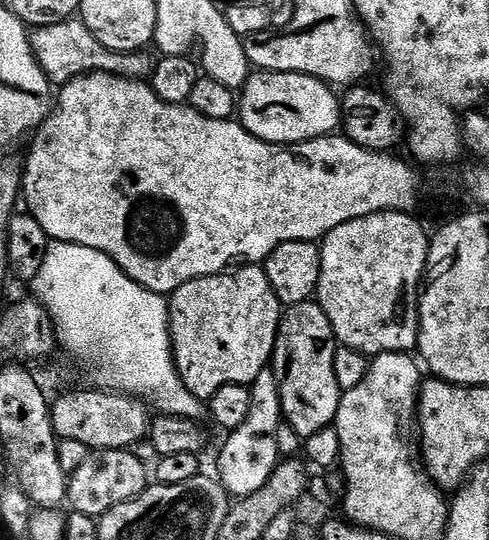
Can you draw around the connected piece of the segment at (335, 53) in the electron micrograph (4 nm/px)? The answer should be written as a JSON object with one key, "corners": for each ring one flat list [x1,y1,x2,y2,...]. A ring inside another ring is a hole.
{"corners":[[363,25,320,26,320,30,312,30,312,34,304,34,304,38,285,38,281,32,272,33,265,32,243,39,249,63,261,71,304,73,320,78,327,84,340,81,356,84,372,62,373,47],[280,42,284,42,284,45]]}

